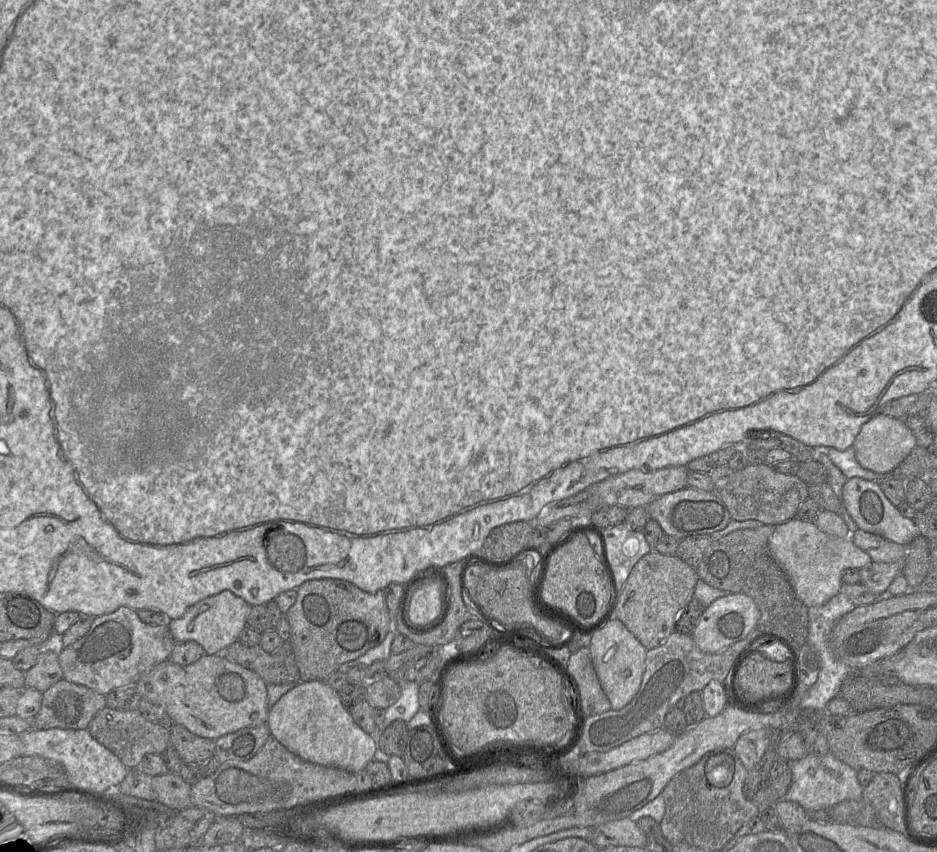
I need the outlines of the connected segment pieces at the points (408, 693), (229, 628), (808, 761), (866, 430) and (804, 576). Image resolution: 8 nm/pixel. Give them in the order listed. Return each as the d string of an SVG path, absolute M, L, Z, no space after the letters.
M399 681L399 683L401 687L401 695L399 699L393 705L385 709L385 719L384 722L380 725L380 728L378 729L377 726L375 726L374 732L372 734L369 734L372 736L376 744L376 749L378 749L379 751L382 751L379 748L379 738L384 729L395 720L403 720L406 723L408 723L420 709L419 703L420 684L415 681Z
M229 590L207 597L189 607L183 616L168 620L167 626L174 641L195 641L206 654L223 654L235 643L242 630L247 626L251 605Z
M809 752L801 760L788 763L792 771L792 782L784 799L797 802L807 812L828 810L843 801L862 799L864 788L858 781L857 771L830 752L824 757Z
M879 413L865 422L853 443L855 457L859 464L879 476L890 475L917 446L915 434L904 419Z
M796 517L776 525L768 547L771 556L785 572L796 596L807 607L822 606L841 591L843 571L862 569L873 561L850 538L822 532L814 522Z

